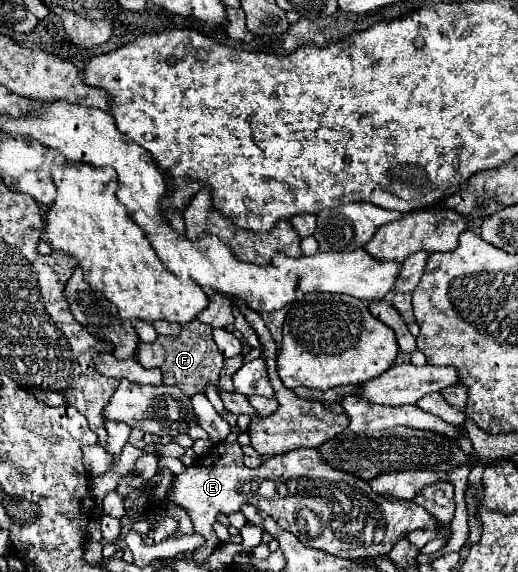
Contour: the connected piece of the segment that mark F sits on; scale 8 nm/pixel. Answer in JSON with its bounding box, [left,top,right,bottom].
[135,319,223,397]

